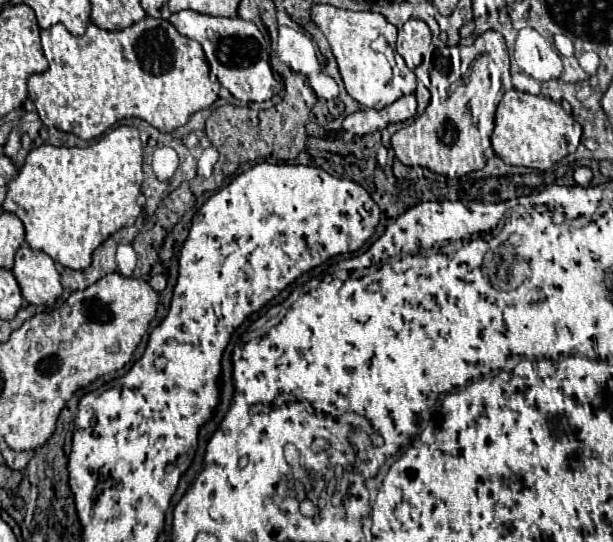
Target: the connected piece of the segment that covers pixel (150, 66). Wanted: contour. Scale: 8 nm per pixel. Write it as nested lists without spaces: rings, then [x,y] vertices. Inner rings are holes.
[[[146,16],[120,32],[106,32],[90,22],[82,36],[72,36],[62,24],[54,24],[42,30],[42,50],[50,68],[28,78],[28,98],[34,102],[35,110],[46,126],[72,132],[82,140],[102,136],[122,118],[142,118],[160,132],[172,132],[194,112],[212,106],[220,91],[217,78],[210,75],[202,46],[196,40],[182,36],[168,20],[152,16]]]

